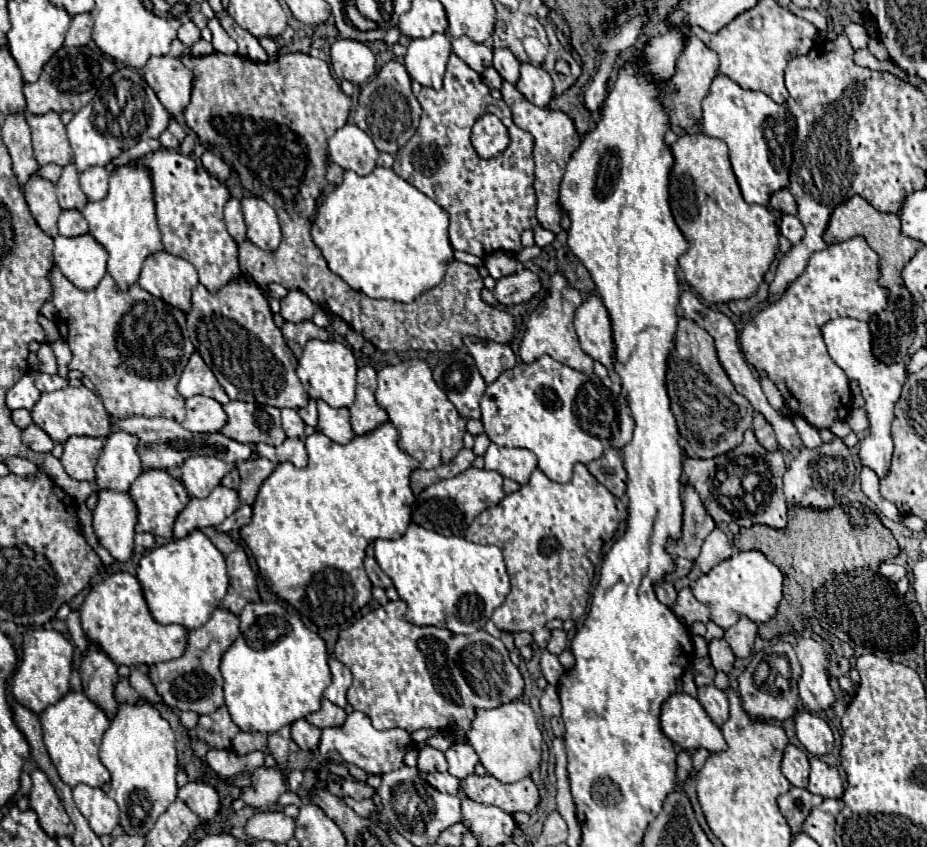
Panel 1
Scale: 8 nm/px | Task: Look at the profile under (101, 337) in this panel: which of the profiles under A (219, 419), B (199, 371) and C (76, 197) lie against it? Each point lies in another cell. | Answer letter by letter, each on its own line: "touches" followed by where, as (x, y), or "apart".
A: touches (185, 410)
B: touches (180, 376)
C: apart

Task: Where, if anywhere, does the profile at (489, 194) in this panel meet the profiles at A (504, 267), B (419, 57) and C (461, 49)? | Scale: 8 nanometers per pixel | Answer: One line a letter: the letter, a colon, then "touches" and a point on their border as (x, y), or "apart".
A: touches (500, 250)
B: touches (443, 77)
C: touches (466, 63)

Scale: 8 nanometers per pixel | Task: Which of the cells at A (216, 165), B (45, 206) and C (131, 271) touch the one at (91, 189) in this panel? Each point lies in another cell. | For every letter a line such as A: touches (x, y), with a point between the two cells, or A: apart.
A: apart
B: apart
C: touches (106, 194)

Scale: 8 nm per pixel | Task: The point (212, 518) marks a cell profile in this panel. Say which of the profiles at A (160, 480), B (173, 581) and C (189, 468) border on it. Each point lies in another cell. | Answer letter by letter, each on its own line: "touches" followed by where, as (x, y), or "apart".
A: touches (176, 517)
B: touches (186, 535)
C: touches (207, 495)

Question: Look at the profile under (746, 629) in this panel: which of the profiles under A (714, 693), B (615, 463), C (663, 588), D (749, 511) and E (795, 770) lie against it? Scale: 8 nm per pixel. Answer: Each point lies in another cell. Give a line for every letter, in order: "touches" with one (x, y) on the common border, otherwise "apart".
A: apart
B: apart
C: apart
D: apart
E: apart

